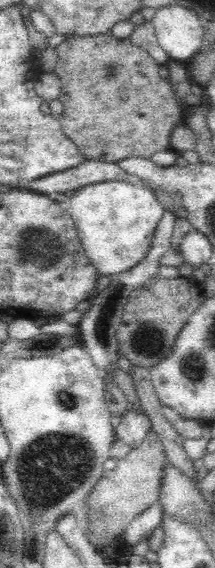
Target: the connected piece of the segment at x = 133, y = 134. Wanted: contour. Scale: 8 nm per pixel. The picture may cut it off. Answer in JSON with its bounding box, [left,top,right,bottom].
[53,33,184,163]

